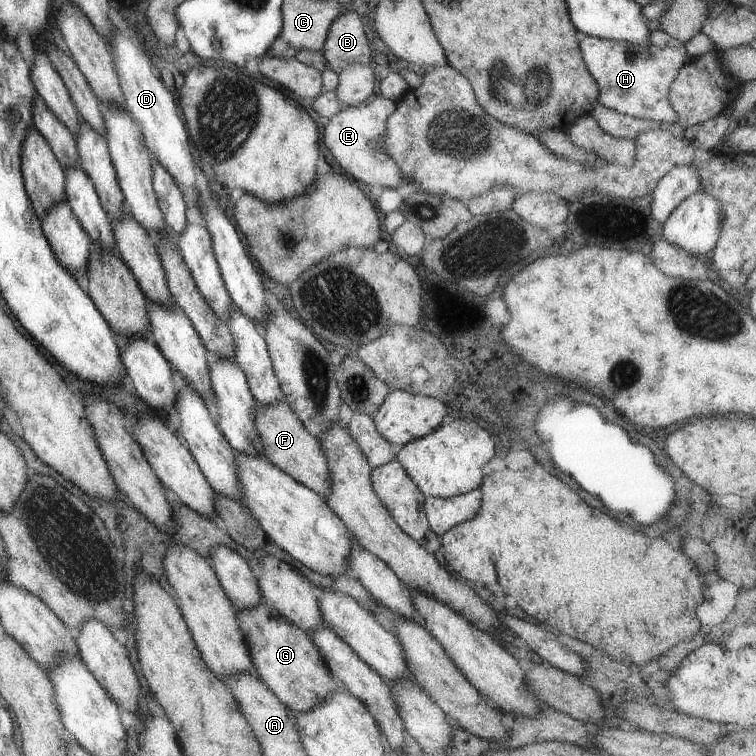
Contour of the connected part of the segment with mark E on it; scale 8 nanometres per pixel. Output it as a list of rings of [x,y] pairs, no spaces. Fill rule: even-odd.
[[[374,95],[368,99],[365,103],[361,103],[352,107],[343,107],[339,112],[336,112],[333,116],[328,118],[329,122],[323,128],[323,142],[327,147],[327,150],[331,152],[333,158],[335,158],[337,164],[348,172],[359,182],[368,184],[369,186],[381,186],[396,188],[401,182],[407,180],[402,176],[397,165],[393,160],[389,158],[382,150],[377,146],[371,146],[370,143],[377,143],[381,140],[384,131],[386,130],[387,117],[393,112],[395,102],[391,99],[382,97],[381,95]]]

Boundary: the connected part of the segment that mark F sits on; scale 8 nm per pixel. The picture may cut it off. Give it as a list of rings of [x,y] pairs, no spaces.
[[[279,401],[273,406],[256,404],[254,409],[256,410],[254,425],[258,437],[261,439],[263,457],[293,478],[294,481],[310,488],[319,496],[328,495],[330,476],[326,456],[318,440],[303,428],[291,407],[287,403]]]

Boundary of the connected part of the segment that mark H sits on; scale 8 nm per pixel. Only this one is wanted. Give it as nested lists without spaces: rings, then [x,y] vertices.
[[[657,30],[650,32],[648,47],[644,49],[627,41],[610,41],[589,35],[583,36],[578,45],[587,72],[595,79],[598,86],[597,103],[624,115],[662,123],[677,123],[678,114],[669,104],[668,90],[677,71],[686,63],[685,60],[688,58],[684,43],[671,38],[661,30]]]

